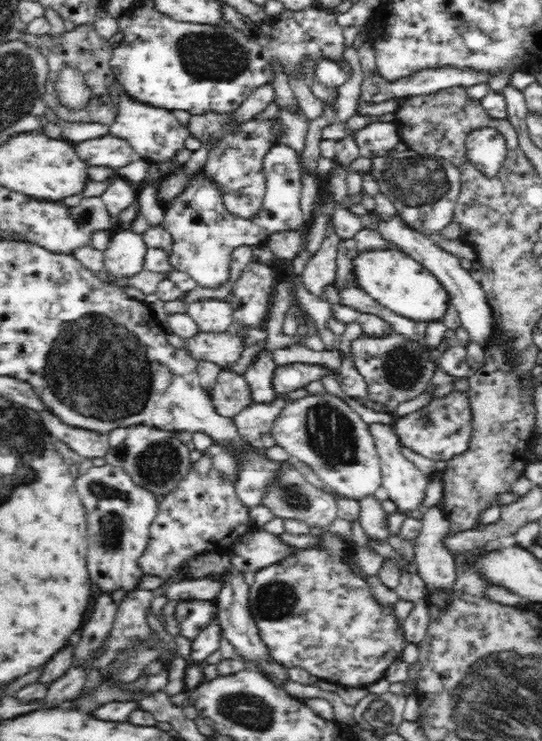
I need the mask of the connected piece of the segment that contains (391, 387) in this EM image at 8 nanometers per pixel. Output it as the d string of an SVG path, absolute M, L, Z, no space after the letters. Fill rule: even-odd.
M388 328L388 332L378 336L363 332L352 340L348 357L368 385L369 401L387 405L386 412L395 415L399 403L415 399L426 391L432 382L437 363L435 353L428 349L422 339L408 338L394 328Z

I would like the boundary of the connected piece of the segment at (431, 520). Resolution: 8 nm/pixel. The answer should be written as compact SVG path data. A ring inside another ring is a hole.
M438 506L423 509L423 516L424 518L421 520L422 529L420 534L416 536L413 546L414 559L417 562L417 573L423 578L425 584L429 584L429 586L436 584L448 588L448 586L452 586L452 580L454 580L455 576L452 552L445 543L448 536L448 520L445 519L444 513L440 511Z

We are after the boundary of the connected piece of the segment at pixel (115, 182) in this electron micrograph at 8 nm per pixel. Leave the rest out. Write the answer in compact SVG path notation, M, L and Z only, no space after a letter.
M110 176L107 180L108 186L100 196L111 214L118 215L129 205L135 205L138 198L139 188L124 177Z

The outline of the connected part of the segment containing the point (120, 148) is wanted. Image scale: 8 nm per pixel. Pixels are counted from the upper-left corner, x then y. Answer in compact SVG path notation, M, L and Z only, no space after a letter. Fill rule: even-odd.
M108 133L100 138L90 138L74 144L78 156L88 164L107 166L113 170L130 164L138 157L133 144L122 138Z

